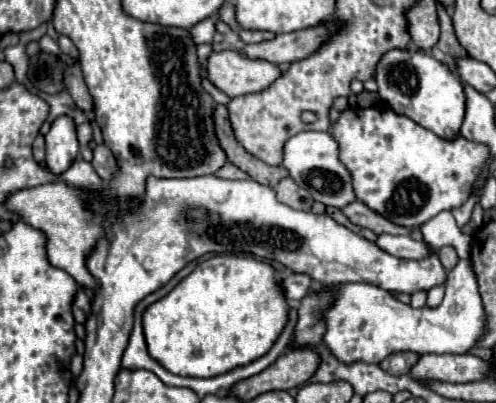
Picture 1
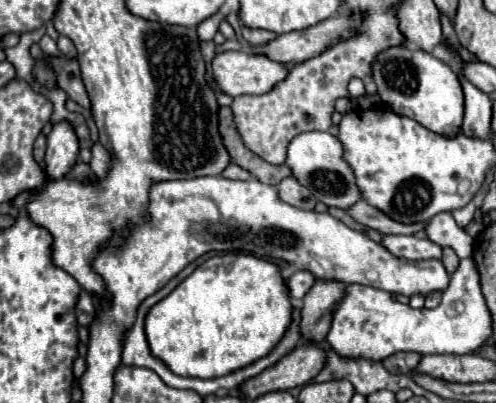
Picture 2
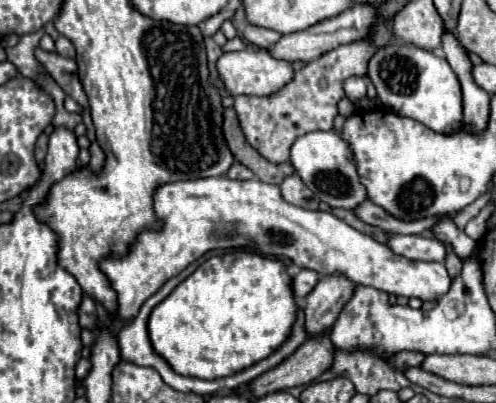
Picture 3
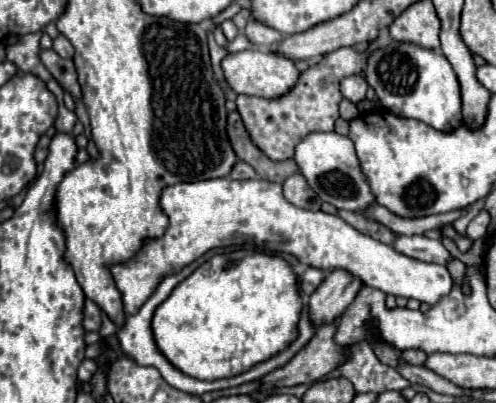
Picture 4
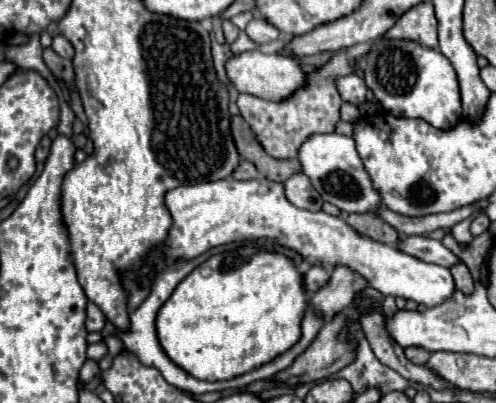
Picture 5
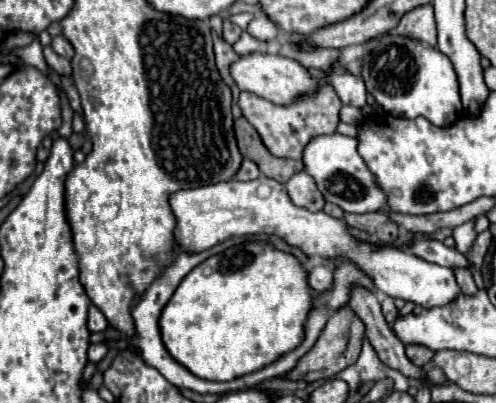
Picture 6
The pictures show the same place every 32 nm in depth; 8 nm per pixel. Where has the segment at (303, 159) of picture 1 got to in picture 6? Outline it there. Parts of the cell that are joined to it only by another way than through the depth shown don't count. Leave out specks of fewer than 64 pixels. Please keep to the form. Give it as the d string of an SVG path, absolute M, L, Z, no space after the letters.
M342 134L318 136L318 138L312 140L312 142L308 144L308 148L304 150L304 166L306 166L306 172L316 180L318 190L324 194L324 198L326 198L328 202L338 204L344 212L358 212L358 214L376 212L376 210L380 210L380 208L386 206L388 198L386 198L384 190L378 186L376 176L368 170L368 166L364 164L364 160L360 158L356 146L358 146L358 140L356 140L356 138L350 138L350 136L342 136Z

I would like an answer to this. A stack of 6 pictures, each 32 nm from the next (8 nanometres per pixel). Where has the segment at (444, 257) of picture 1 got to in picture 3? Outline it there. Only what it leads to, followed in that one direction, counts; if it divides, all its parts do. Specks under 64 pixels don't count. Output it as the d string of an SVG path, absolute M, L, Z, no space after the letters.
M448 250L448 260L446 260L444 264L446 264L448 274L450 274L452 278L456 278L456 276L462 272L462 260L460 260L454 252L450 252L450 250Z

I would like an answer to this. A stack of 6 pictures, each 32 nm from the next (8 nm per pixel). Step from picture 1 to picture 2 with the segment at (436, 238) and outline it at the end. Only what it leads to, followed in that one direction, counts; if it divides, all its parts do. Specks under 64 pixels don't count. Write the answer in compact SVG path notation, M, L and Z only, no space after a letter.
M450 212L434 216L428 222L426 234L432 242L442 247L453 248L461 259L472 256L475 240L454 222Z

